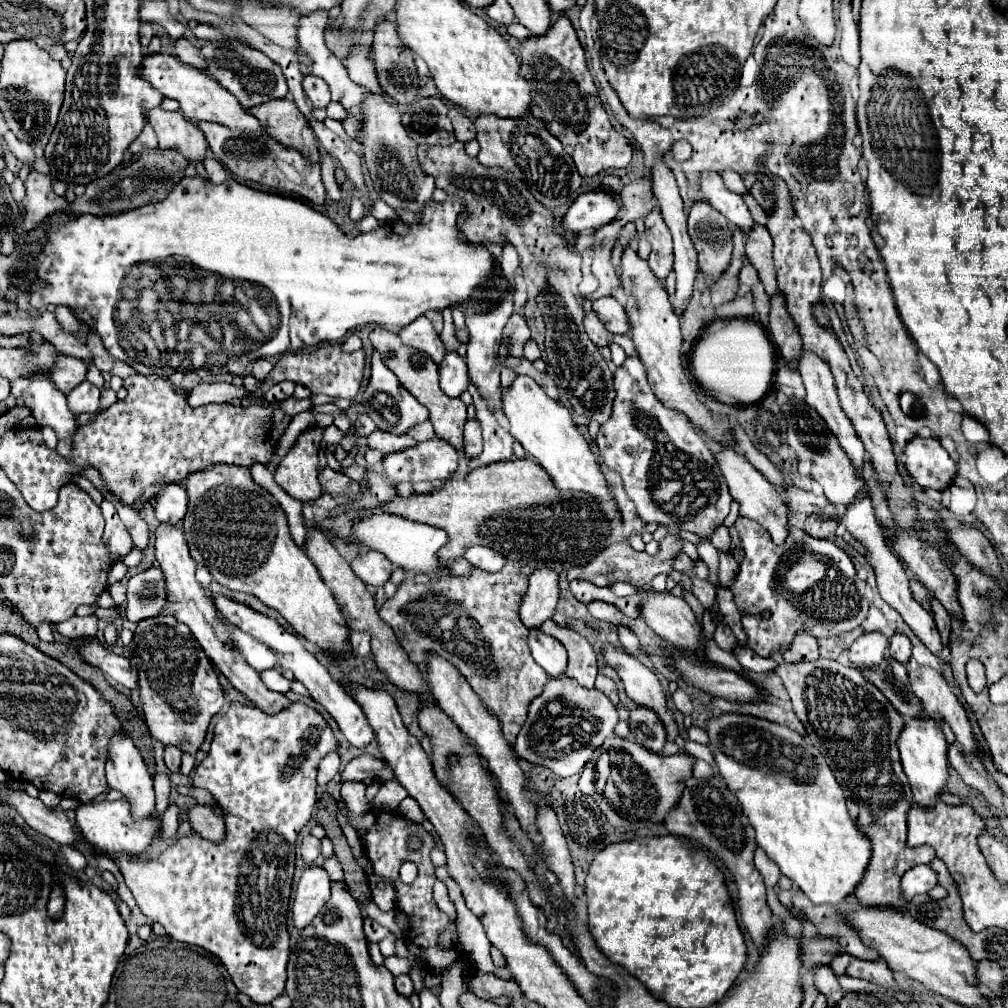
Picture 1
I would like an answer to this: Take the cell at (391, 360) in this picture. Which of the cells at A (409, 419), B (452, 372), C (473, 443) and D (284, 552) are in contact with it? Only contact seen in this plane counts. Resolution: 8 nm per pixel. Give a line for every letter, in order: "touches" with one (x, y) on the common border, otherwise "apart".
A: touches (401, 383)
B: touches (440, 386)
C: touches (463, 435)
D: apart

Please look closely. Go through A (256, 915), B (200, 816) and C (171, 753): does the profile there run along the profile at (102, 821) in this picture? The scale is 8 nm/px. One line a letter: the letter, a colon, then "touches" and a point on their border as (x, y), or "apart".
A: touches (127, 854)
B: apart
C: apart

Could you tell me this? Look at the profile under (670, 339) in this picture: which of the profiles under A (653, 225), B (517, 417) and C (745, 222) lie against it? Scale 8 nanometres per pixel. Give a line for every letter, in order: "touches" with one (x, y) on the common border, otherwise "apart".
A: touches (652, 271)
B: apart
C: apart

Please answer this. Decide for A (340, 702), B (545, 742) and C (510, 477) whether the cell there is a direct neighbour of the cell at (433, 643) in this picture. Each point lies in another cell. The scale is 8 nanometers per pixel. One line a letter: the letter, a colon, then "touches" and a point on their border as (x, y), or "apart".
A: apart
B: touches (528, 709)
C: touches (514, 562)

